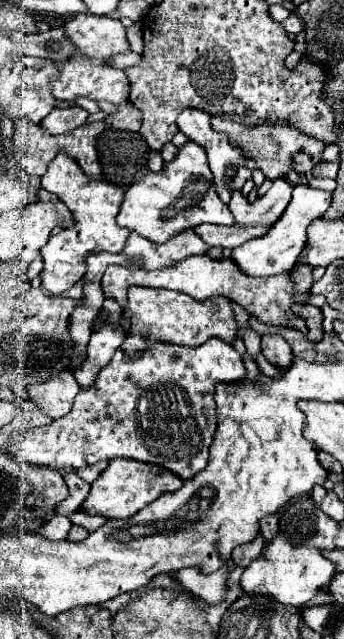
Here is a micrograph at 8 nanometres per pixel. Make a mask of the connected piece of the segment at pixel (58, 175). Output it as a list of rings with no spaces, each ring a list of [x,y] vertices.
[[[57,154],[57,158],[49,162],[47,172],[41,178],[41,184],[47,192],[55,194],[73,214],[73,226],[51,234],[47,244],[40,250],[44,264],[43,272],[40,273],[43,278],[43,286],[51,294],[59,296],[83,278],[85,260],[89,254],[103,252],[103,250],[107,252],[123,250],[129,230],[121,228],[115,222],[115,218],[121,208],[121,200],[125,192],[119,186],[111,186],[105,180],[93,180],[93,178],[89,180],[79,168],[79,164],[67,154]]]

